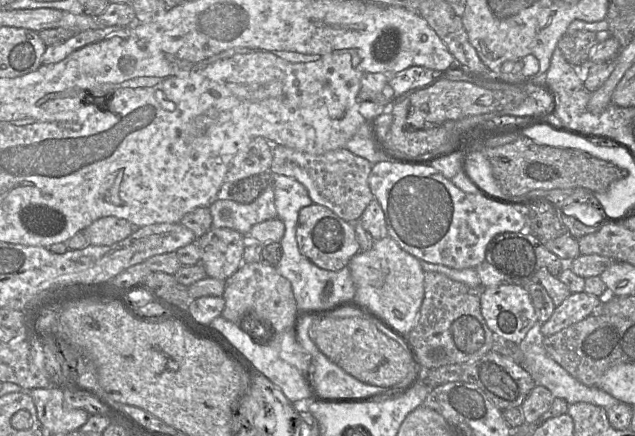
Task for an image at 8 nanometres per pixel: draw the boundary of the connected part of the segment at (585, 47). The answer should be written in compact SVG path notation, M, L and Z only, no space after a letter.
M591 31L565 33L557 46L566 61L575 68L587 68L588 57L592 48L598 43L598 35Z

